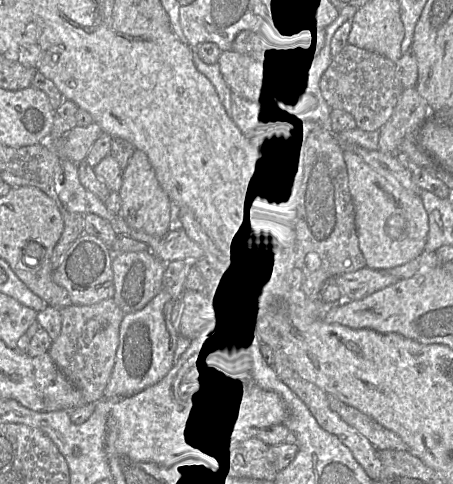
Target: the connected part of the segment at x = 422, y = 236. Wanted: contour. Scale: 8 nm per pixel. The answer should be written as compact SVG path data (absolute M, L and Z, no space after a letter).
M343 151L347 167L348 188L354 205L358 245L369 269L385 270L406 264L425 251L428 215L419 193L389 181L360 156Z

